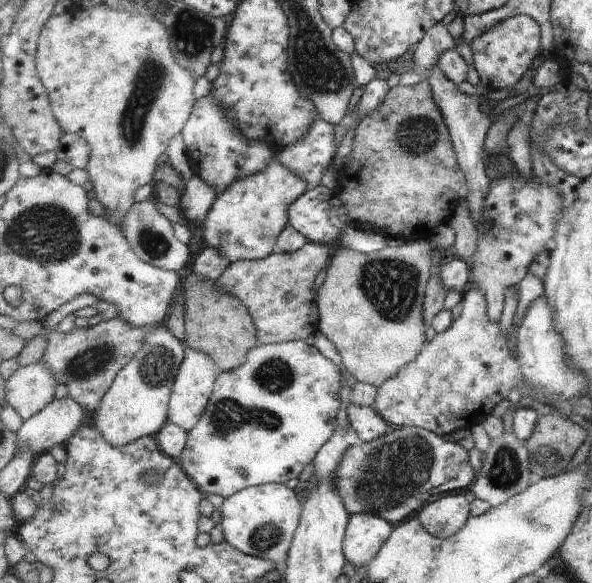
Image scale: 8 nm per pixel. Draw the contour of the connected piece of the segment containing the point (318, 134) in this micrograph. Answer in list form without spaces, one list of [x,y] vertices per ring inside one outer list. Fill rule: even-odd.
[[[318,118],[314,120],[310,133],[302,141],[297,142],[295,146],[285,147],[277,151],[275,159],[283,166],[289,167],[298,177],[301,177],[310,187],[310,189],[320,186],[326,171],[330,169],[334,155],[336,155],[336,127],[334,124]]]

